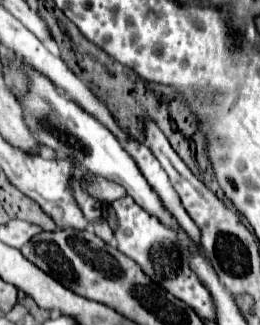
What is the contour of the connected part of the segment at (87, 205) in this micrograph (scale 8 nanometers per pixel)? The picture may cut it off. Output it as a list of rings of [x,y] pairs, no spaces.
[[[74,177],[72,181],[72,187],[74,187],[74,197],[78,201],[78,205],[82,207],[82,213],[86,213],[90,225],[94,225],[96,219],[102,217],[102,211],[100,211],[100,203],[96,199],[92,199],[90,195],[86,195],[82,189],[80,189],[80,177]]]

